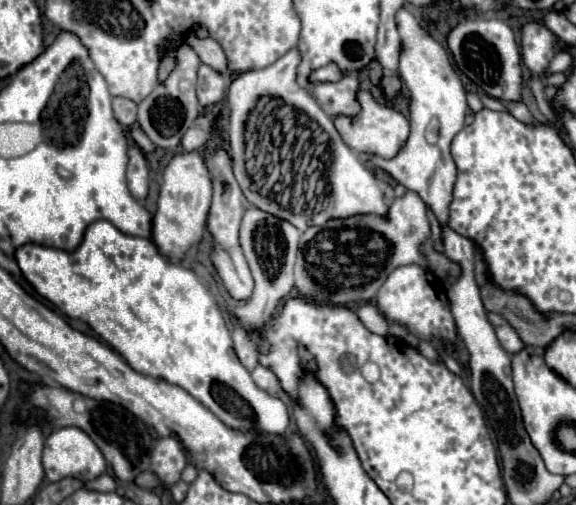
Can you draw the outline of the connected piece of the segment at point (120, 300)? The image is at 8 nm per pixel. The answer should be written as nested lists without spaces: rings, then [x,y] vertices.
[[[98,220],[88,226],[82,244],[74,252],[24,244],[16,250],[16,260],[24,278],[38,290],[40,296],[50,300],[70,318],[80,318],[90,324],[92,330],[106,340],[136,372],[184,388],[210,412],[214,412],[214,416],[218,416],[228,428],[242,428],[242,432],[258,430],[280,436],[286,432],[290,424],[286,404],[280,398],[262,392],[254,384],[250,372],[240,364],[226,320],[210,290],[192,270],[164,260],[150,238],[122,234],[108,220]]]

